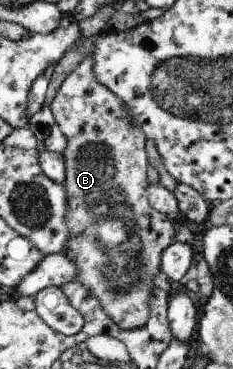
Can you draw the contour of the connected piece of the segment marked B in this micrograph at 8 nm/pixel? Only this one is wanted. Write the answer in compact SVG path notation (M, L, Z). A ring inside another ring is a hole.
M87 56L68 74L49 107L67 139L62 155L69 241L62 254L75 263L75 279L101 303L115 324L122 330L141 328L149 318L149 297L156 287L155 277L161 272L162 252L174 243L176 231L173 219L156 211L147 198L148 139L139 129L139 123L127 114L123 101L94 77L92 56Z

